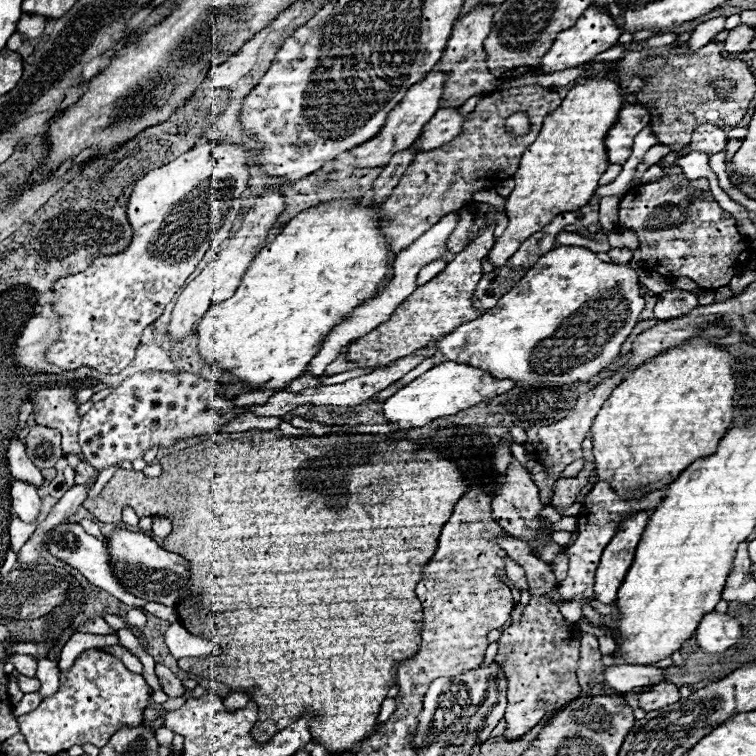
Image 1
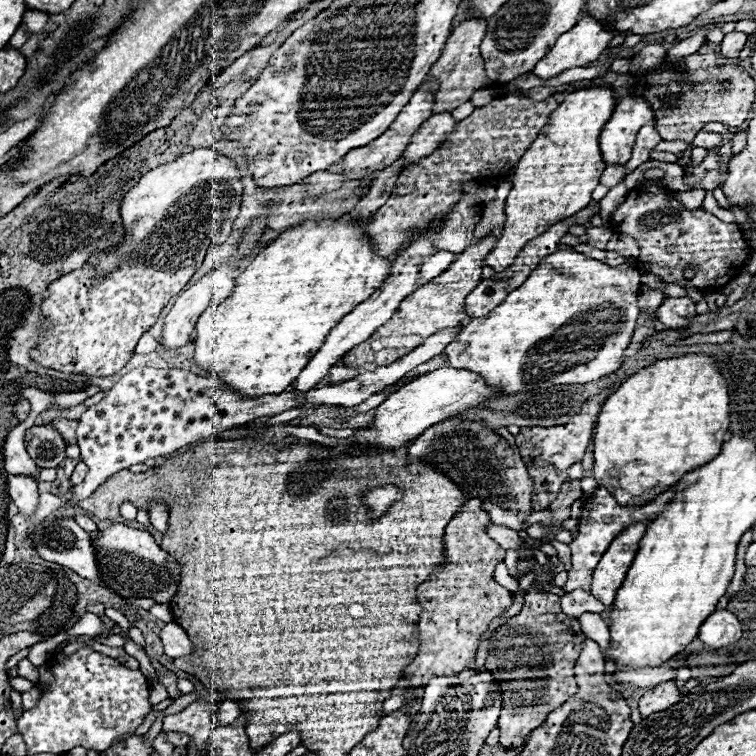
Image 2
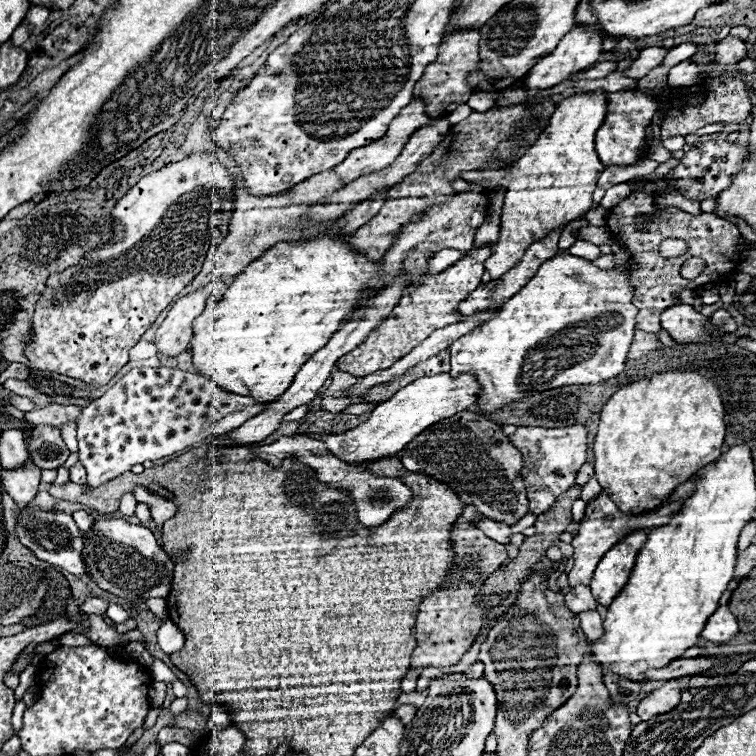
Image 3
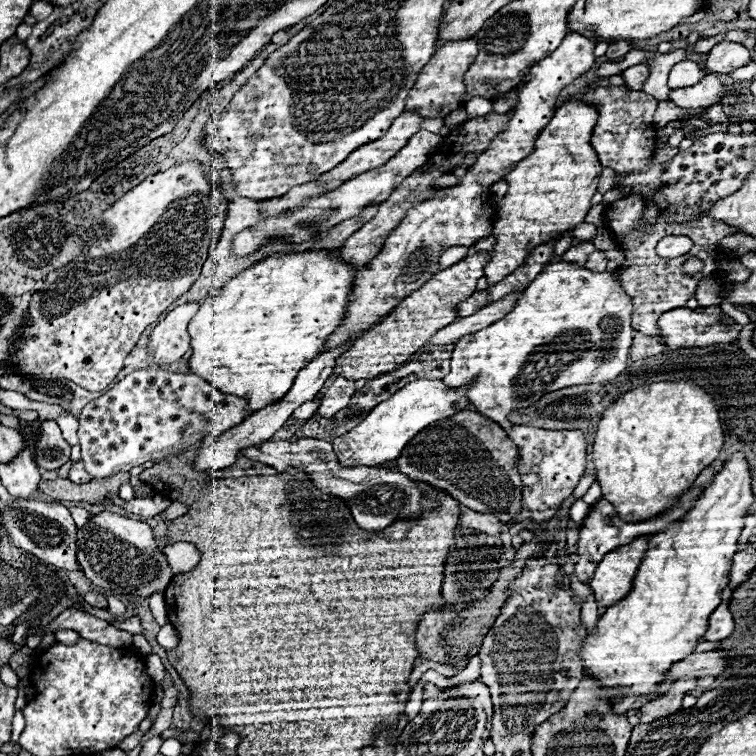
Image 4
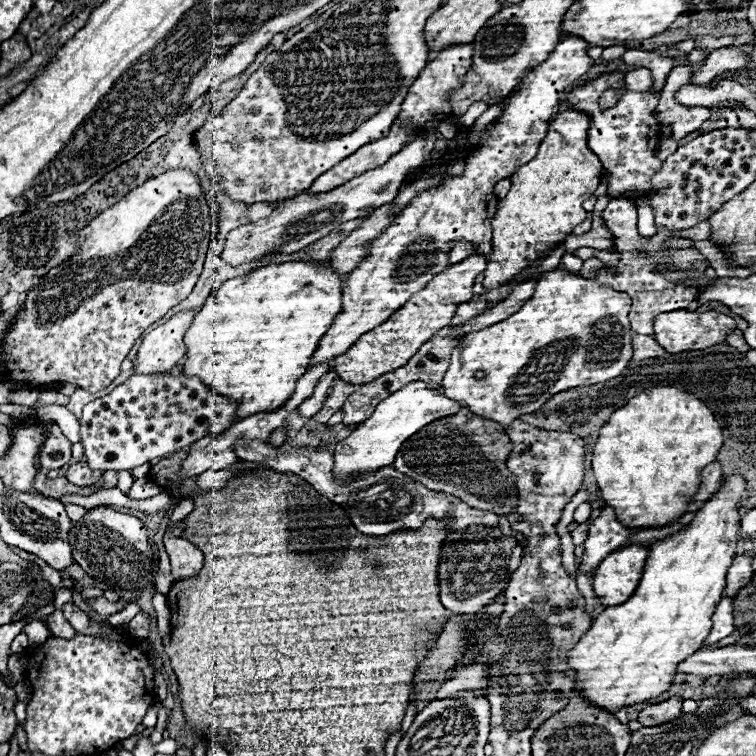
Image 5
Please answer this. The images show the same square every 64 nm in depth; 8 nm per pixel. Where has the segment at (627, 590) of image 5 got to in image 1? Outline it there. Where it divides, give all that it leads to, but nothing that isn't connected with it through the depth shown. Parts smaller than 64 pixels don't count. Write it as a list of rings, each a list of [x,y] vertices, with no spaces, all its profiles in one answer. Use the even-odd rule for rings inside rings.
[[[638,512],[636,516],[628,518],[626,522],[620,524],[616,536],[604,548],[604,554],[602,554],[602,560],[596,570],[596,578],[594,578],[596,600],[604,604],[616,602],[616,592],[628,568],[632,566],[634,552],[646,528],[646,522],[648,522],[648,512]]]

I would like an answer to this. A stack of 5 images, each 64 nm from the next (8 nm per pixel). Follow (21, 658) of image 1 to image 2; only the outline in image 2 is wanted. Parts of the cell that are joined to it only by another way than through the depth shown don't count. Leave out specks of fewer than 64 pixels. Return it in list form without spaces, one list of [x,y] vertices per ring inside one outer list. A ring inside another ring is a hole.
[[[24,658],[24,660],[18,662],[18,674],[20,674],[22,678],[34,682],[34,684],[38,682],[38,668],[36,668],[34,664],[30,664],[28,658]]]

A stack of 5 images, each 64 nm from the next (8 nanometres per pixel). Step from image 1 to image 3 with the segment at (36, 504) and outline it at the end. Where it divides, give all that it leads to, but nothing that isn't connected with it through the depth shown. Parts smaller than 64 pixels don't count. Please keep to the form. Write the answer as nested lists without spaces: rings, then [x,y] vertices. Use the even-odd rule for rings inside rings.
[[[28,460],[26,464],[22,464],[14,470],[2,470],[2,484],[4,484],[6,492],[14,498],[14,502],[20,508],[26,508],[38,492],[40,468],[34,466],[32,460]]]

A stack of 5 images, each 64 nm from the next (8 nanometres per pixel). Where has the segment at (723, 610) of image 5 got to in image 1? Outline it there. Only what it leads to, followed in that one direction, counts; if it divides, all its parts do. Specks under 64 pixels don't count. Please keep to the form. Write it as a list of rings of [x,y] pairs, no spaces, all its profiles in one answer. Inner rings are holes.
[[[710,612],[702,618],[694,636],[704,652],[722,654],[740,640],[742,628],[740,628],[738,618],[734,616]]]

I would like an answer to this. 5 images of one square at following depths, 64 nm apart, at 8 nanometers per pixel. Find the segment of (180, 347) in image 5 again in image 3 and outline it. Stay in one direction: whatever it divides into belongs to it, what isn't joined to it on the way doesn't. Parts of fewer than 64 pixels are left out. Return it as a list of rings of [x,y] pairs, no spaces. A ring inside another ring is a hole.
[[[228,278],[224,282],[214,282],[208,284],[180,300],[176,300],[166,316],[166,320],[160,324],[160,328],[156,330],[156,338],[154,344],[158,348],[158,354],[162,356],[170,356],[176,358],[178,354],[188,350],[190,338],[192,338],[192,320],[204,310],[208,296],[216,290],[216,296],[220,296],[226,286],[230,286],[234,278]]]

